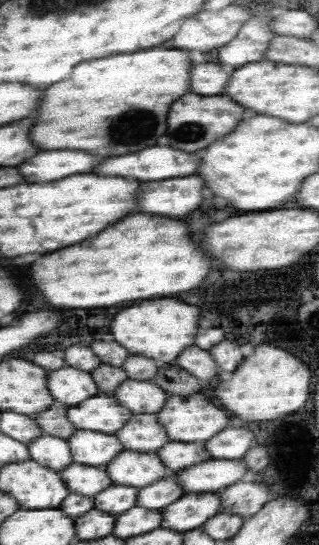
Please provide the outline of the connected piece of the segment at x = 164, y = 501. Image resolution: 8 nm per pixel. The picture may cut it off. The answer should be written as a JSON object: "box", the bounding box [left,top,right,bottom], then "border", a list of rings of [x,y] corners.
{"box":[137,474,185,510],"border":[[[173,474],[166,479],[158,480],[157,483],[153,483],[153,486],[140,488],[137,506],[145,506],[151,510],[164,509],[183,495],[185,490],[177,484],[177,478]]]}

